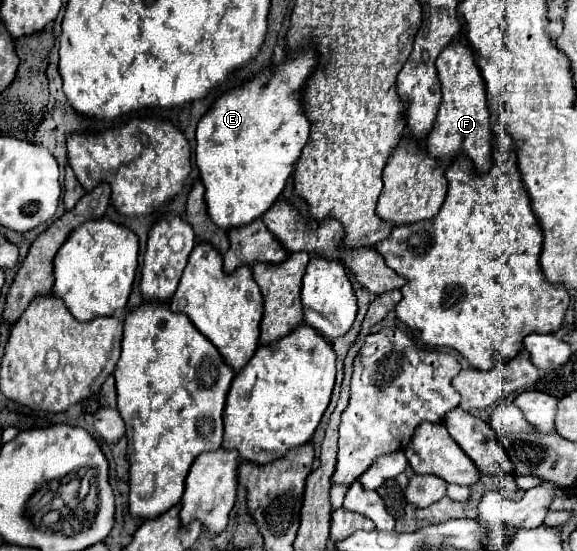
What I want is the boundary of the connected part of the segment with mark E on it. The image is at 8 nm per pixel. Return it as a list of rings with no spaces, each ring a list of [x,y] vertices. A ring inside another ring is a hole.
[[[300,51],[298,55],[286,57],[280,65],[276,65],[274,71],[266,71],[244,87],[232,89],[218,97],[212,109],[200,119],[196,129],[196,165],[206,187],[206,209],[216,227],[234,229],[260,219],[284,191],[300,151],[308,143],[310,123],[302,111],[300,91],[306,77],[316,67],[314,57],[314,51]]]

